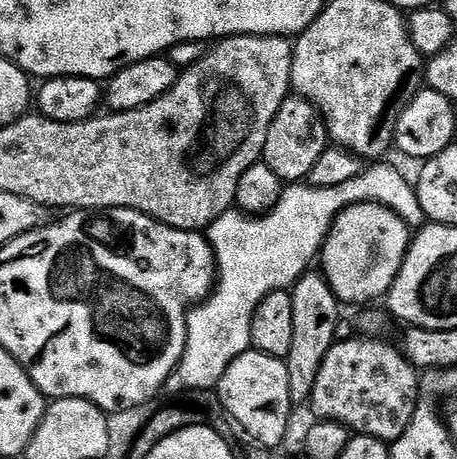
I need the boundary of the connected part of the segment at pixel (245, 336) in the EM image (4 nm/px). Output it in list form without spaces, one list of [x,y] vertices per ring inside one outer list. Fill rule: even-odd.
[[[369,165],[354,180],[346,180],[346,184],[337,186],[314,186],[311,184],[292,184],[285,189],[273,210],[255,216],[245,213],[239,208],[226,211],[221,218],[214,220],[206,231],[208,243],[216,254],[216,273],[218,281],[211,294],[199,304],[193,305],[188,312],[188,339],[184,345],[184,354],[176,365],[172,375],[165,380],[163,393],[180,394],[183,390],[208,390],[219,387],[226,368],[238,356],[250,349],[252,337],[250,324],[254,320],[254,312],[258,304],[270,292],[288,290],[295,286],[303,274],[309,273],[312,261],[324,249],[324,242],[332,230],[334,220],[348,206],[359,202],[380,202],[389,206],[407,224],[409,228],[425,225],[426,219],[422,212],[422,204],[416,195],[415,185],[396,166]]]

